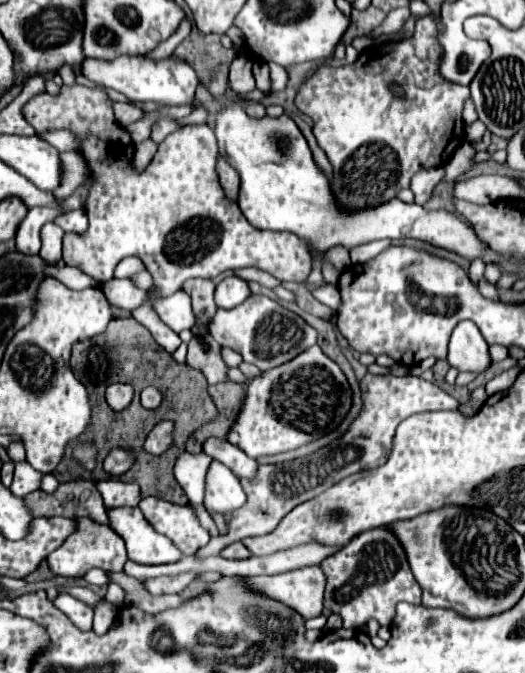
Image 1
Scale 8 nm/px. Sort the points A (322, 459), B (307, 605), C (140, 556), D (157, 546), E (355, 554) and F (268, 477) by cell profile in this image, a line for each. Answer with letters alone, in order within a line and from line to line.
A F
B
C D
E

